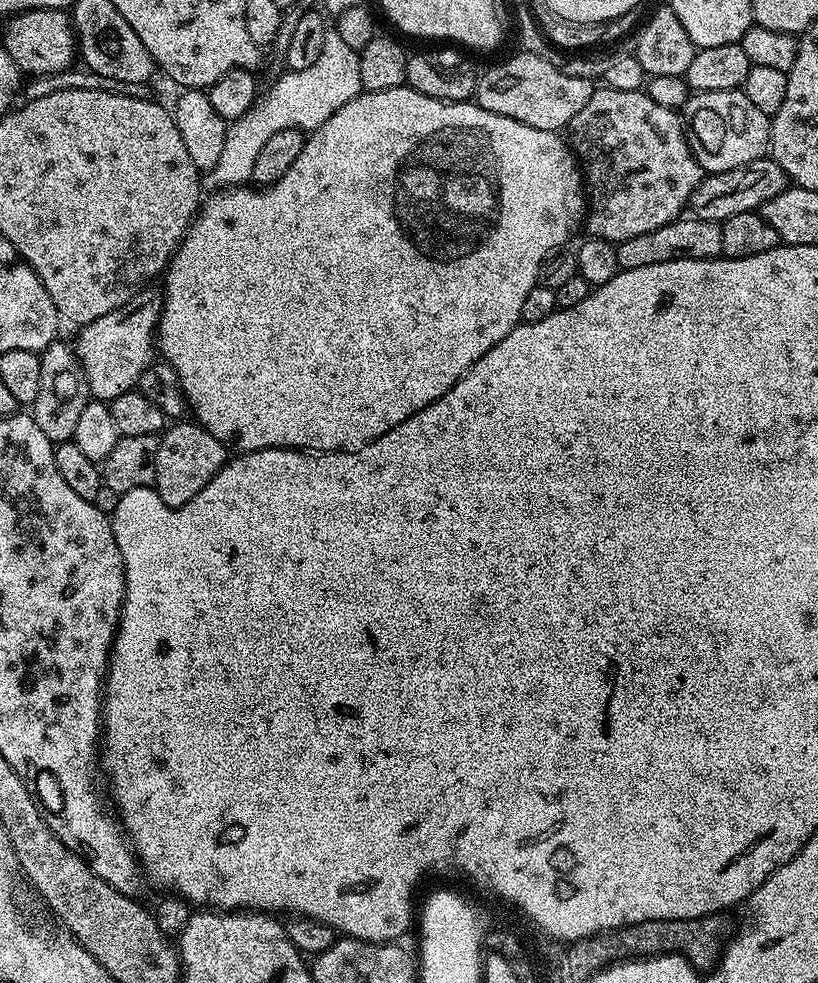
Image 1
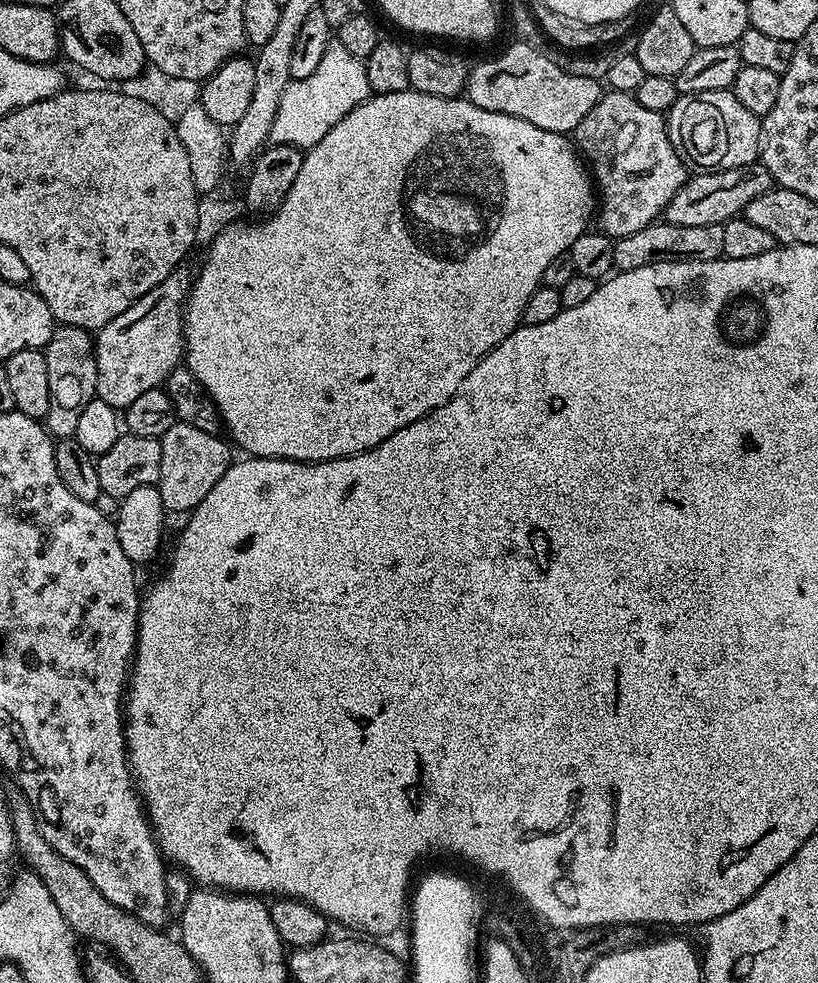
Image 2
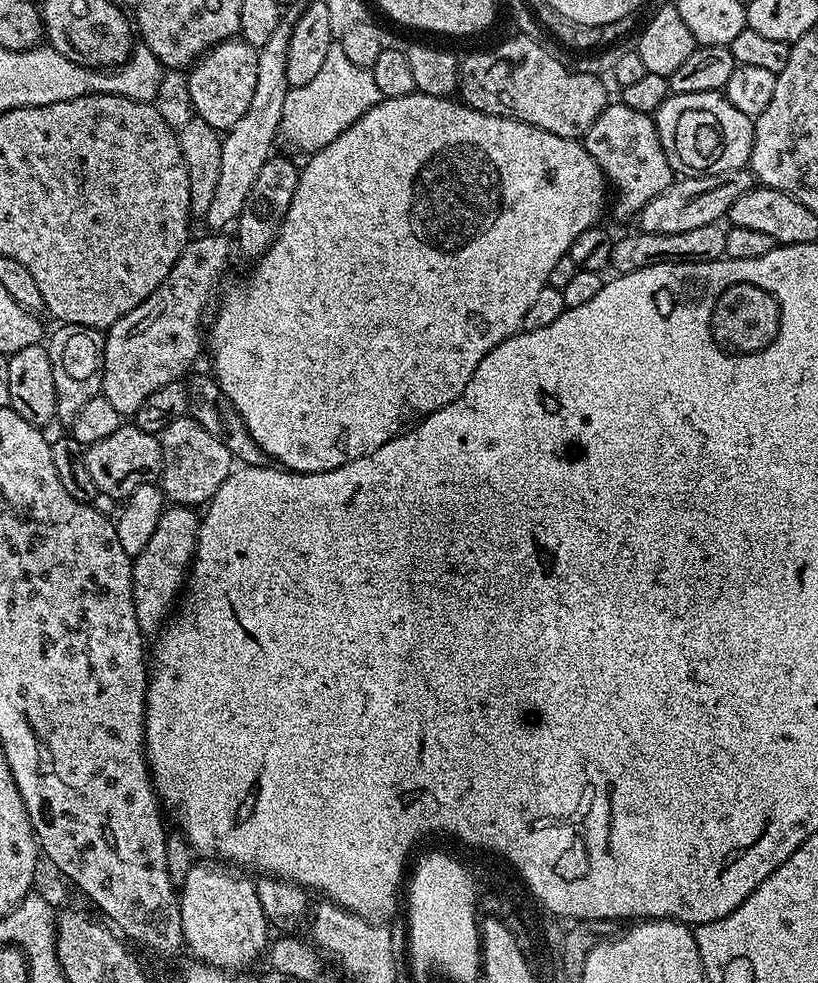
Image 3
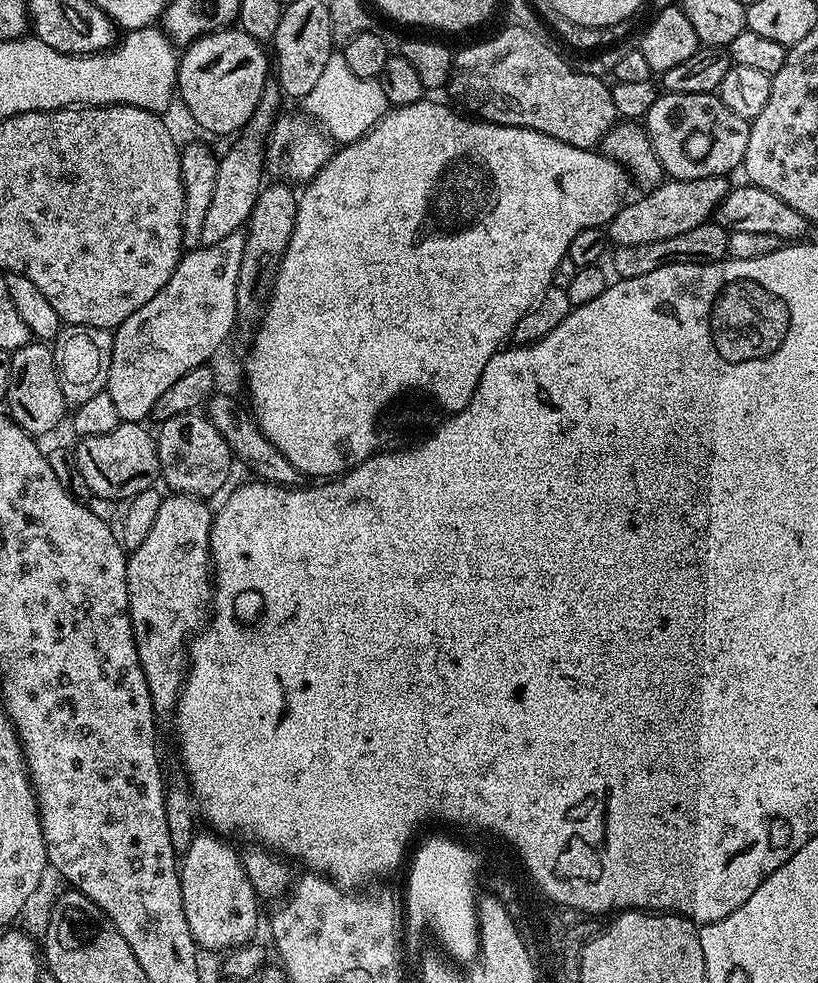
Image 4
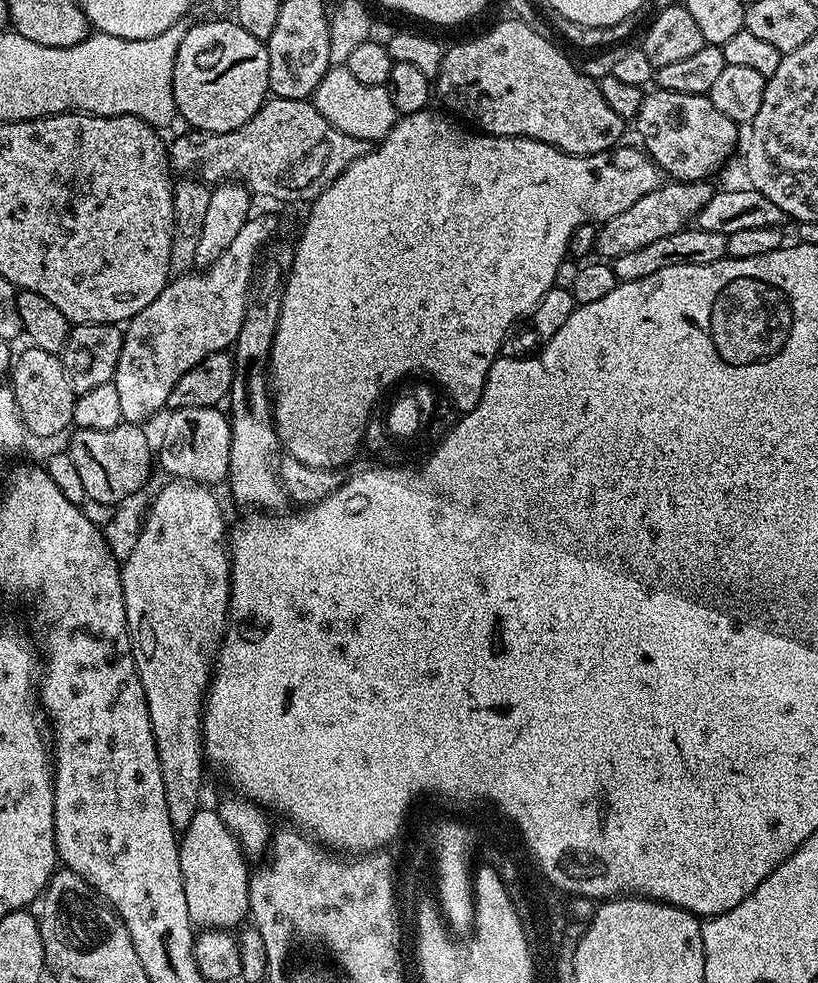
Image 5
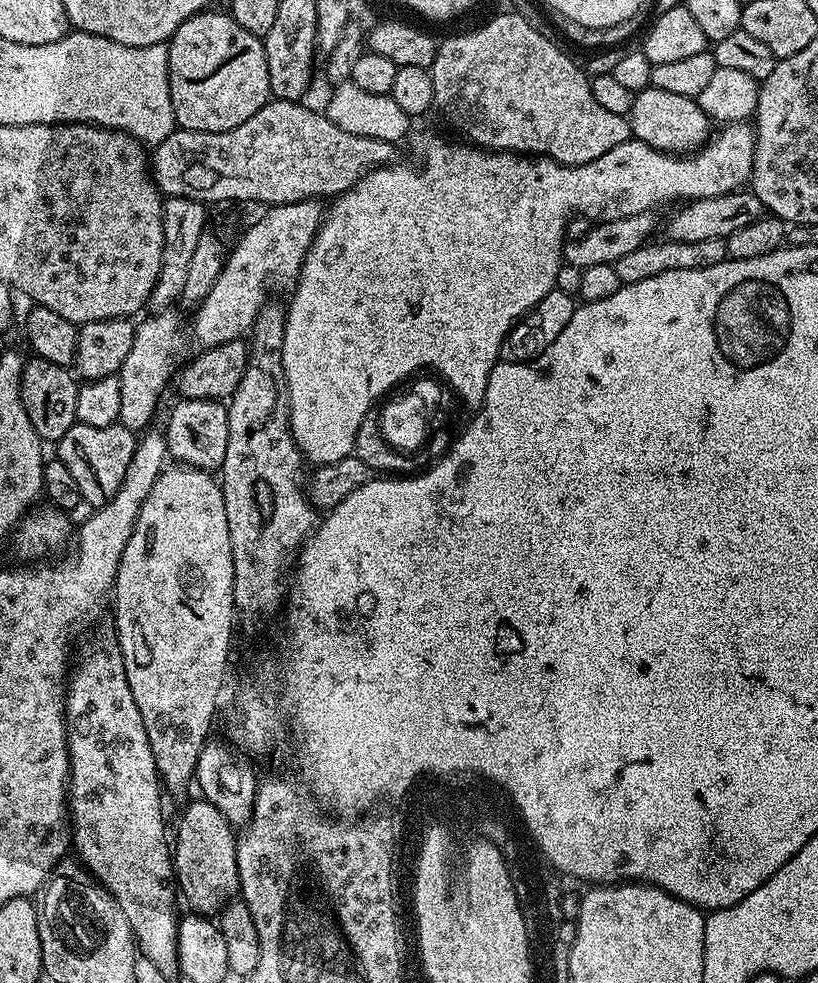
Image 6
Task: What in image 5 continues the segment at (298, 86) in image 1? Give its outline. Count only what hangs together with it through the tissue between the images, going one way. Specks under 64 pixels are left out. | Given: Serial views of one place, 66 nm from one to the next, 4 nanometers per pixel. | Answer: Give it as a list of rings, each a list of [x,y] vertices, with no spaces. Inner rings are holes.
[[[333,66],[328,69],[318,86],[314,103],[330,126],[342,130],[342,134],[350,134],[350,138],[369,142],[383,140],[398,119],[387,87],[366,86],[366,82],[358,82],[358,78],[354,78],[354,74],[350,74],[346,66]]]

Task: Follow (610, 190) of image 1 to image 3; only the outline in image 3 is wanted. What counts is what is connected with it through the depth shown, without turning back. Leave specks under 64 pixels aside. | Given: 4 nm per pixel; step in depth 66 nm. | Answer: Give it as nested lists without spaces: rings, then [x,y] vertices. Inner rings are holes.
[[[609,102],[594,126],[582,137],[584,149],[604,171],[604,179],[616,191],[616,216],[620,220],[639,217],[642,206],[653,200],[674,182],[674,170],[662,150],[656,121],[647,112],[630,110],[630,106]]]

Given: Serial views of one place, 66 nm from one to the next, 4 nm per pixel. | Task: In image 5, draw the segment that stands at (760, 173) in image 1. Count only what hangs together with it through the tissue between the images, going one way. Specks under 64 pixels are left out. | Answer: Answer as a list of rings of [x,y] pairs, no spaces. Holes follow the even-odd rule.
[[[707,179],[664,182],[659,188],[650,190],[650,194],[638,198],[634,206],[622,210],[622,214],[614,214],[614,218],[599,225],[596,233],[595,255],[611,262],[630,250],[638,250],[649,242],[654,242],[658,238],[667,238],[669,234],[689,227],[702,210],[702,206],[710,202],[714,188],[708,183]]]

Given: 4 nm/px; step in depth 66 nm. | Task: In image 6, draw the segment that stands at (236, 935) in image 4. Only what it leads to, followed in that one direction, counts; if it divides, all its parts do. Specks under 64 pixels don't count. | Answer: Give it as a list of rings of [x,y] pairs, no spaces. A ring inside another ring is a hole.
[[[196,798],[193,804],[185,806],[176,828],[176,840],[174,836],[174,880],[193,913],[219,913],[239,893],[237,839],[234,825],[226,822],[210,801]]]

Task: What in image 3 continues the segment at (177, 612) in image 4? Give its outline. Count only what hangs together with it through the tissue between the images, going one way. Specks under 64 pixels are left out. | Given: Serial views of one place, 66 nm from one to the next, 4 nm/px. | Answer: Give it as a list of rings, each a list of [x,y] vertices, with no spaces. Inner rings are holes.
[[[188,506],[165,507],[158,518],[158,526],[154,534],[150,534],[150,542],[146,542],[146,546],[133,559],[134,606],[138,626],[145,634],[155,633],[161,627],[162,621],[173,611],[185,587],[192,558],[196,555],[196,535],[201,521],[201,517],[197,513],[195,516],[192,512],[195,511]],[[172,603],[174,603],[173,608]]]

